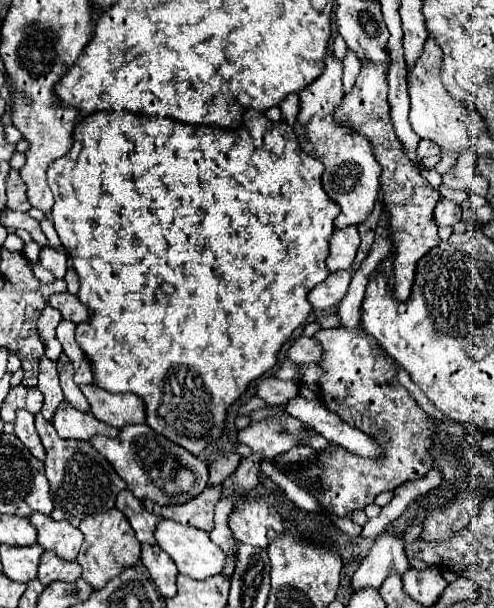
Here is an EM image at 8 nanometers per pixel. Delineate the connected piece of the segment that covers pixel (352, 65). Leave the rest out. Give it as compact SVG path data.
M347 49L347 55L343 57L343 65L345 65L345 71L343 71L343 85L345 85L345 91L351 91L351 87L355 85L355 79L359 75L359 69L361 69L361 63L359 63L359 57Z

